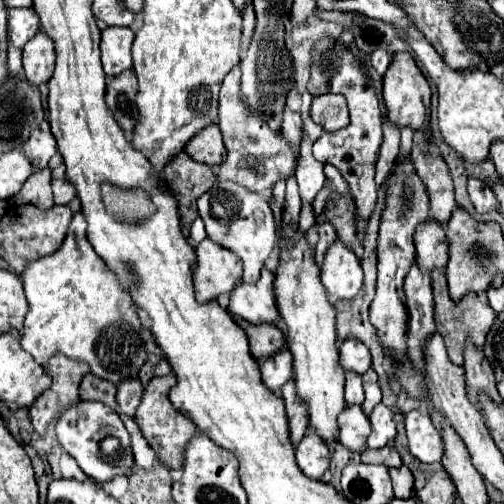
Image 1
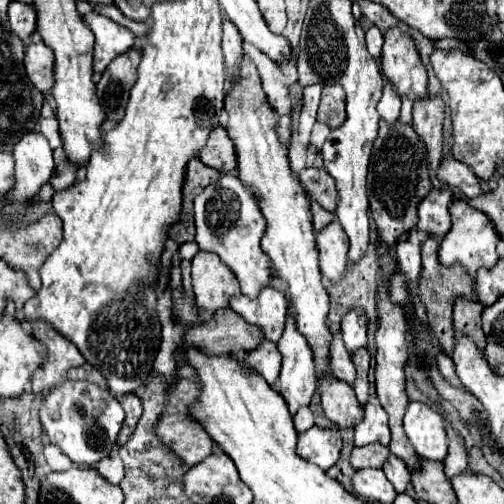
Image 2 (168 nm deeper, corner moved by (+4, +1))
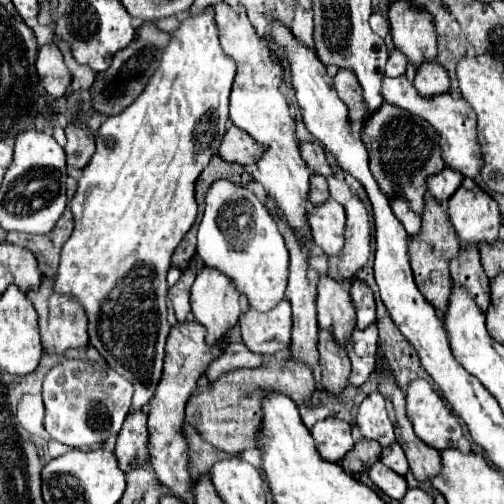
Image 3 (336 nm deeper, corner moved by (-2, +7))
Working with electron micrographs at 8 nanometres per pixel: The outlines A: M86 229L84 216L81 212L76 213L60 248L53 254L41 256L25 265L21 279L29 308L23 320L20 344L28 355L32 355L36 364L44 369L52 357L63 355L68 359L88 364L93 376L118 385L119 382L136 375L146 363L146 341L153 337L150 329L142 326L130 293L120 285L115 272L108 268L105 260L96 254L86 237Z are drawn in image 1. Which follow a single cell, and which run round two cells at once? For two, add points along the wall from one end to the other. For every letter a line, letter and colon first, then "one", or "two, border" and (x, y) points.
A: one

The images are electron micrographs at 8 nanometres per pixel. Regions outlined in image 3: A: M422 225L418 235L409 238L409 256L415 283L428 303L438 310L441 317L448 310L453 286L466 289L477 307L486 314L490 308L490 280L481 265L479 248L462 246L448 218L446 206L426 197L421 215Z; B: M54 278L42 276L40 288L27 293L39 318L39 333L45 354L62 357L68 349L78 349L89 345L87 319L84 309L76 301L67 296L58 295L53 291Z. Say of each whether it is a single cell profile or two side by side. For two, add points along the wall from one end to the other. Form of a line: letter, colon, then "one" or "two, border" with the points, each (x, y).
A: two, border (462, 246), (457, 256), (449, 262), (448, 266), (448, 272), (453, 285)
B: one

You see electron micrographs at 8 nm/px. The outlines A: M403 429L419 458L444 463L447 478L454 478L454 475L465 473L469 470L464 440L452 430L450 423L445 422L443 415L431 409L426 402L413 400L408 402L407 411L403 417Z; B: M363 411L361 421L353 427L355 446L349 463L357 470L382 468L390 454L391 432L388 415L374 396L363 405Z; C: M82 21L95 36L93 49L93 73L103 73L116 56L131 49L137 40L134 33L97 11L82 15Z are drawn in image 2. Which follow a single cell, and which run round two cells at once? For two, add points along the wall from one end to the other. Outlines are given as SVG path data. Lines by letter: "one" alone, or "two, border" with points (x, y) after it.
A: two, border (445, 422), (444, 430), (448, 442), (443, 462)
B: two, border (355, 446), (379, 442), (388, 447)
C: one

